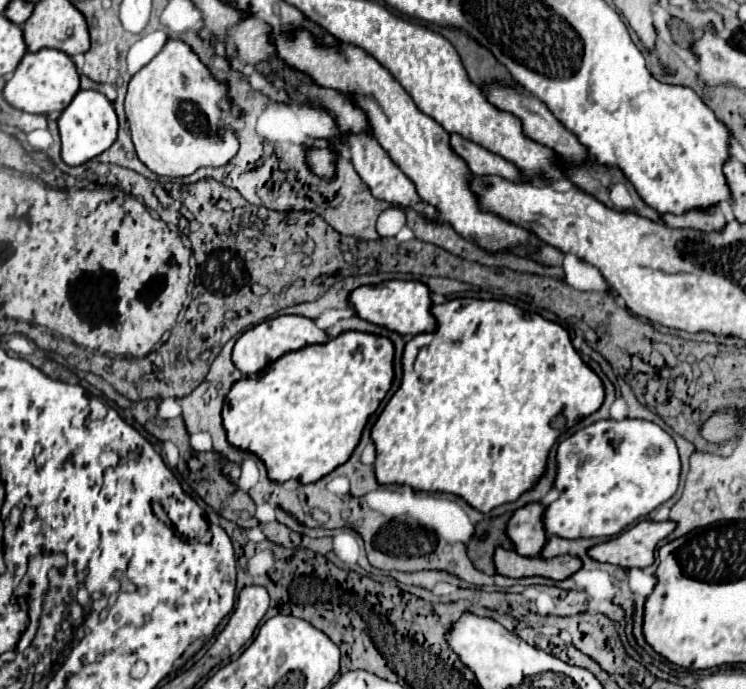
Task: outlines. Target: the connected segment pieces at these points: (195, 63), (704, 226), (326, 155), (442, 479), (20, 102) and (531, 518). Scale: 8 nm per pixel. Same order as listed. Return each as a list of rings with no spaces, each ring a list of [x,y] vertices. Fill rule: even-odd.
[[[166,40],[162,50],[132,76],[126,118],[140,162],[158,176],[184,178],[202,166],[224,166],[240,148],[234,130],[238,108],[228,96],[228,84],[218,80],[182,40]]]
[[[712,208],[712,212],[686,212],[684,216],[662,216],[662,220],[670,228],[692,228],[700,232],[722,232],[726,226],[720,208]]]
[[[322,146],[322,148],[310,148],[308,150],[308,162],[310,162],[312,170],[320,178],[332,180],[332,176],[334,176],[334,156],[332,156],[332,152],[326,146]]]
[[[418,280],[358,286],[348,294],[348,304],[362,320],[402,336],[414,336],[402,352],[400,388],[392,394],[370,432],[376,446],[374,464],[380,484],[406,484],[414,492],[456,494],[478,512],[490,512],[530,490],[542,476],[556,438],[580,418],[596,412],[604,400],[602,380],[572,348],[568,332],[536,312],[524,312],[504,300],[474,298],[454,298],[432,306],[428,286]]]
[[[42,48],[38,52],[26,52],[14,74],[4,84],[4,100],[22,112],[30,114],[48,114],[54,110],[64,110],[80,88],[80,76],[72,58],[60,50]]]
[[[530,502],[512,514],[506,534],[520,556],[540,554],[540,548],[544,546],[546,540],[546,532],[542,526],[542,512],[544,512],[542,504]]]

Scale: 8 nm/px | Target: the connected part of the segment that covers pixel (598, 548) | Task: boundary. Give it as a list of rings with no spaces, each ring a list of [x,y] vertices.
[[[638,522],[612,540],[596,544],[588,556],[598,562],[616,564],[622,568],[646,568],[652,564],[656,544],[676,528],[674,522]]]

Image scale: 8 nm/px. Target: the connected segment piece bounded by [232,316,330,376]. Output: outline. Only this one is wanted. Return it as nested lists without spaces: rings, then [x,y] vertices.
[[[278,316],[272,320],[264,320],[252,328],[248,328],[234,344],[232,350],[232,362],[236,364],[236,368],[244,374],[244,376],[254,376],[256,372],[260,372],[262,368],[266,368],[268,364],[272,364],[276,358],[280,358],[286,352],[292,350],[300,350],[304,346],[310,344],[324,344],[330,338],[326,336],[324,330],[320,330],[316,326],[314,320],[304,318],[304,316]]]

